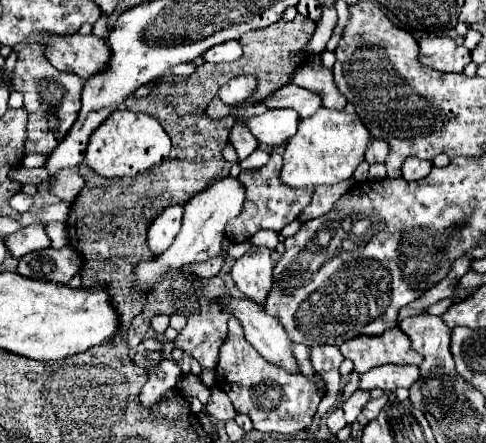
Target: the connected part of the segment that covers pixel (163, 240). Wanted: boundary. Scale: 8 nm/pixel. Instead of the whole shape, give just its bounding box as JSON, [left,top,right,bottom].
[146,206,182,256]

